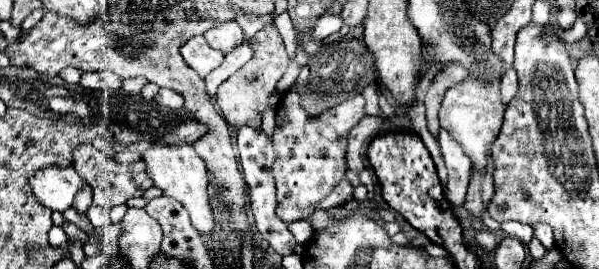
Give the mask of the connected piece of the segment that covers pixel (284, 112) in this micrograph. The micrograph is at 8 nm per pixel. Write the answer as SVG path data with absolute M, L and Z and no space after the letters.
M295 83L277 105L277 123L275 123L275 145L279 157L273 164L273 177L276 185L277 217L285 223L299 219L309 219L315 211L335 209L345 205L353 197L353 185L347 181L345 171L345 151L347 135L365 113L365 99L359 93L357 97L343 101L323 113L309 117L301 107L299 85Z

